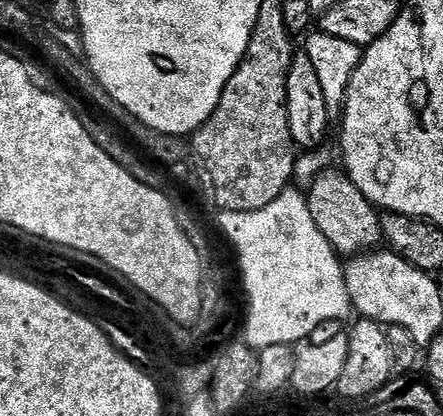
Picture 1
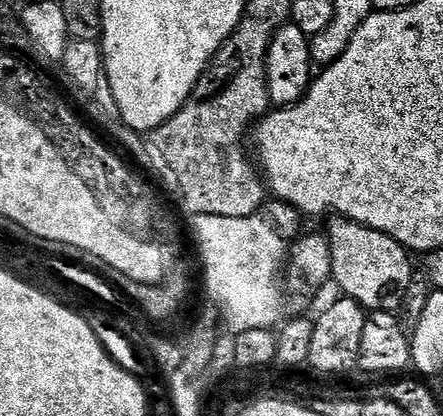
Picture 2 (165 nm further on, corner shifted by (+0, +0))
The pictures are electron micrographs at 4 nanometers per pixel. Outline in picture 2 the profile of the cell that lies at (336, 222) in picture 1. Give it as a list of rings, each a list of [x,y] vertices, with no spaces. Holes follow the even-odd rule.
[[[333,215],[331,219],[326,230],[332,259],[331,279],[347,299],[358,301],[368,312],[396,312],[414,273],[408,249],[394,238],[344,216]]]

